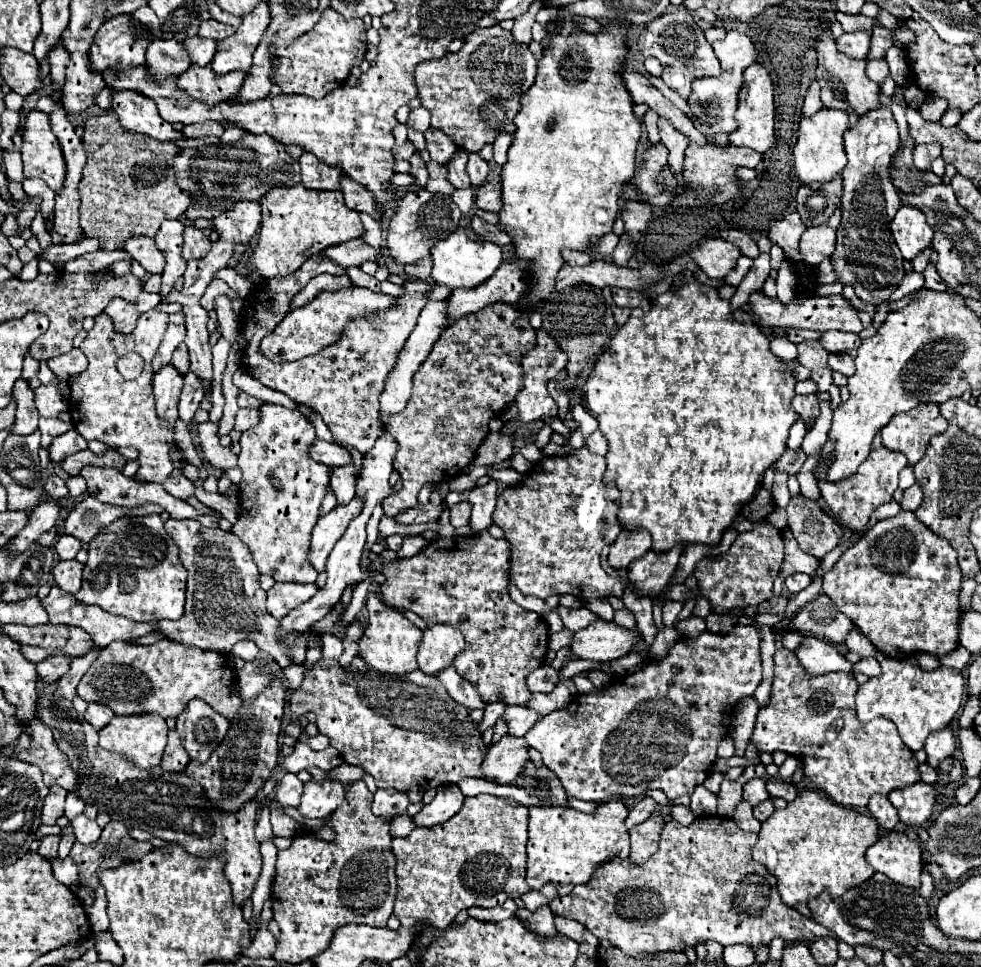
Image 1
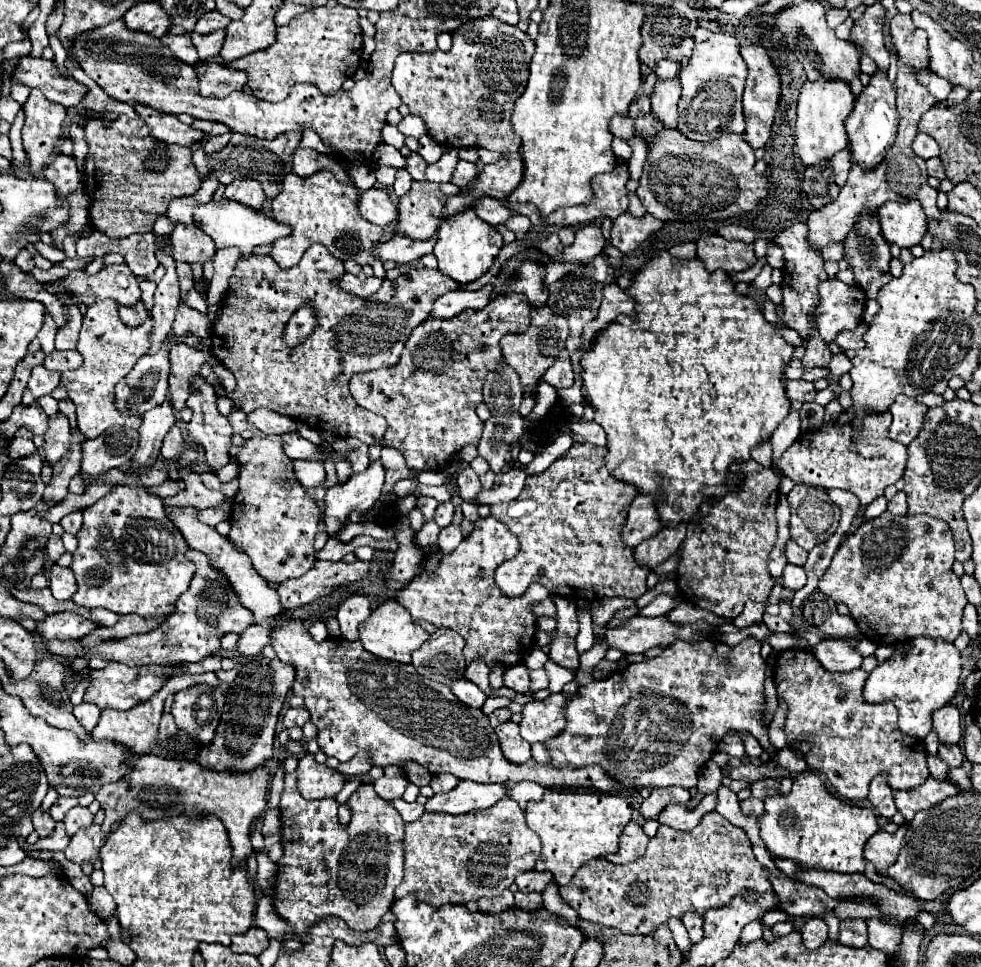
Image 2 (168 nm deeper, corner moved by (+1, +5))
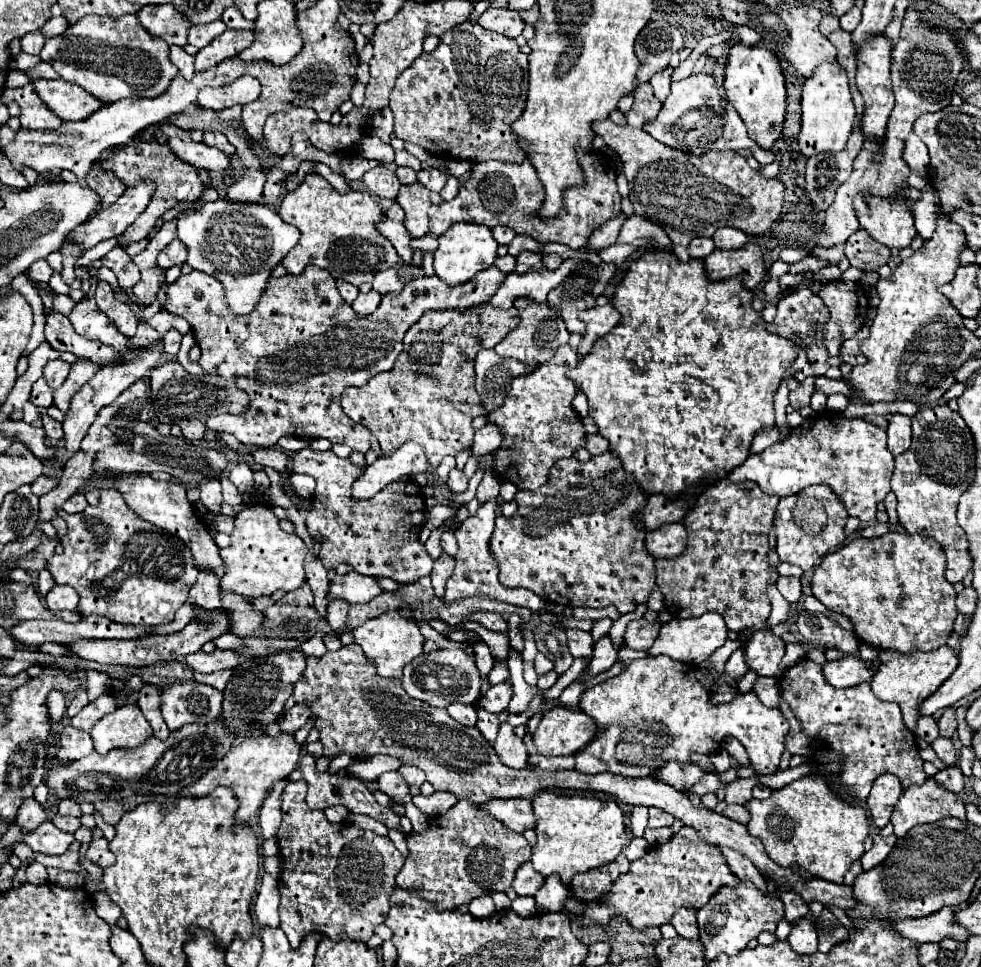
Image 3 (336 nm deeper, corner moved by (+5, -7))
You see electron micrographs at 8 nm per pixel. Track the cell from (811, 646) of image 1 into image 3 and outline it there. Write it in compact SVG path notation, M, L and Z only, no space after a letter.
M843 656L841 660L827 662L823 666L823 674L831 686L849 688L859 686L861 682L871 682L875 670L861 662L857 656Z

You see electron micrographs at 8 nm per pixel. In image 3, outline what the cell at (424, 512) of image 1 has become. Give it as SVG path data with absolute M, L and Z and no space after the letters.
M449 530L443 532L443 536L441 536L441 546L443 546L443 552L449 554L451 558L457 554L457 542L455 542L455 536L453 536Z

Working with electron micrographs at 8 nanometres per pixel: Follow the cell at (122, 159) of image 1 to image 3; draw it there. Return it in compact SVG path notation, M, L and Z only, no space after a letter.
M156 142L138 144L127 144L127 146L121 146L121 148L115 148L115 150L105 150L103 160L99 162L101 168L105 170L111 170L117 178L121 178L127 186L133 186L135 182L145 182L145 180L151 180L157 184L157 190L151 198L151 204L147 206L147 210L127 228L127 232L123 236L119 236L119 240L143 240L151 228L155 226L155 222L161 218L161 214L169 208L173 208L177 202L193 202L193 200L199 200L205 184L201 182L199 178L199 170L189 166L187 162L181 162L167 144L159 144Z

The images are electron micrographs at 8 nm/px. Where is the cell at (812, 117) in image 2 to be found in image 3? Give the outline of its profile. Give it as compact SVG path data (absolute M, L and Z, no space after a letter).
M821 62L817 70L807 78L801 96L801 134L799 148L809 158L817 152L837 152L845 148L845 142L857 124L857 114L853 106L853 96L849 90L847 72L837 62Z

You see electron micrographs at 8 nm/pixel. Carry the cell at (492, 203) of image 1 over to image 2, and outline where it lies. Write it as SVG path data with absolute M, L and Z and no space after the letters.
M481 196L481 198L477 198L475 212L477 212L479 218L483 218L485 222L489 222L493 226L495 224L503 224L511 216L511 210L505 208L505 206L501 206L501 202L497 198L493 198L493 196Z

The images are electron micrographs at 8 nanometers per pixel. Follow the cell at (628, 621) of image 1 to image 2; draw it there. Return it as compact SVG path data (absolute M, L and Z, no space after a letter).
M660 594L652 600L647 606L639 609L640 616L657 617L667 614L675 608L675 597Z

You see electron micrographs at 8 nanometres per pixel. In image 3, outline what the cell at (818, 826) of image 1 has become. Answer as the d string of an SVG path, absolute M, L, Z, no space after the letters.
M803 776L779 790L769 798L751 798L745 802L749 810L747 830L757 836L773 862L779 866L799 866L817 878L843 884L849 866L861 858L863 840L869 836L867 812L841 800L823 776Z

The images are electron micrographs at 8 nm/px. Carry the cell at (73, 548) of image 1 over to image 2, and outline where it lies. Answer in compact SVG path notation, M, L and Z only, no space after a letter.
M51 536L49 538L49 544L47 544L47 554L49 554L49 558L53 560L53 562L57 562L63 554L65 554L65 546L63 546L63 540L61 540L61 536Z

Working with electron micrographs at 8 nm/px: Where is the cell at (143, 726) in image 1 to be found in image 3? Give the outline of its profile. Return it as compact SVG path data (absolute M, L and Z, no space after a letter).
M119 706L113 714L105 714L93 730L91 738L99 754L107 754L113 748L135 748L147 742L151 726L145 720L139 706Z

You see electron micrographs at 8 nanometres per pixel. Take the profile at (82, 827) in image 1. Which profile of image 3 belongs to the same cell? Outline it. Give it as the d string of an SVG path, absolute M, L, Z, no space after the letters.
M53 816L51 822L63 832L75 832L81 826L79 818L73 818L73 816Z

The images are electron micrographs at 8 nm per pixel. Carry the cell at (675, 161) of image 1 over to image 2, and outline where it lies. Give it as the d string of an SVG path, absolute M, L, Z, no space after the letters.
M657 78L655 94L651 96L651 106L653 106L655 118L659 118L667 130L677 128L677 102L679 102L679 96L681 96L679 80L675 80L675 78L671 78L671 80Z

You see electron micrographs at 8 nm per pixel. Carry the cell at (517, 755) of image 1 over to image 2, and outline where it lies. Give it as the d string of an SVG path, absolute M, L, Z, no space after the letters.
M503 722L495 728L499 742L501 742L501 750L505 754L505 758L509 758L509 762L517 762L517 764L525 764L531 758L531 746L529 742L525 742L519 734L519 726L513 722Z

